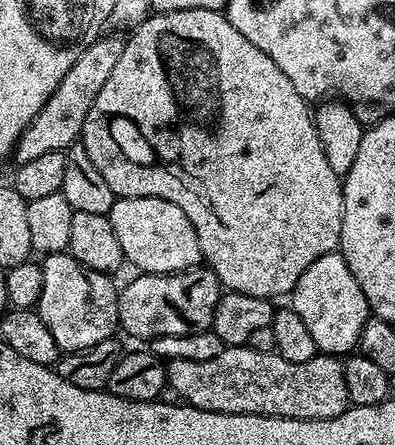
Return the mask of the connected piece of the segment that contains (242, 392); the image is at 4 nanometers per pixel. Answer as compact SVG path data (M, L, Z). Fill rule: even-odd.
M245 345L223 346L220 357L212 361L180 361L171 359L166 363L166 382L180 393L183 404L225 415L267 415L285 419L327 419L340 417L351 406L348 385L344 385L343 360L336 355L314 355L312 361L284 361L277 353L256 353Z

